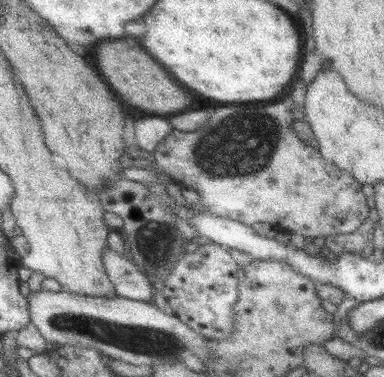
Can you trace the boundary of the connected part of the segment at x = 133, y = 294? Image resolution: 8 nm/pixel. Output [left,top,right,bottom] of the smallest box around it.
[102,247,155,302]

